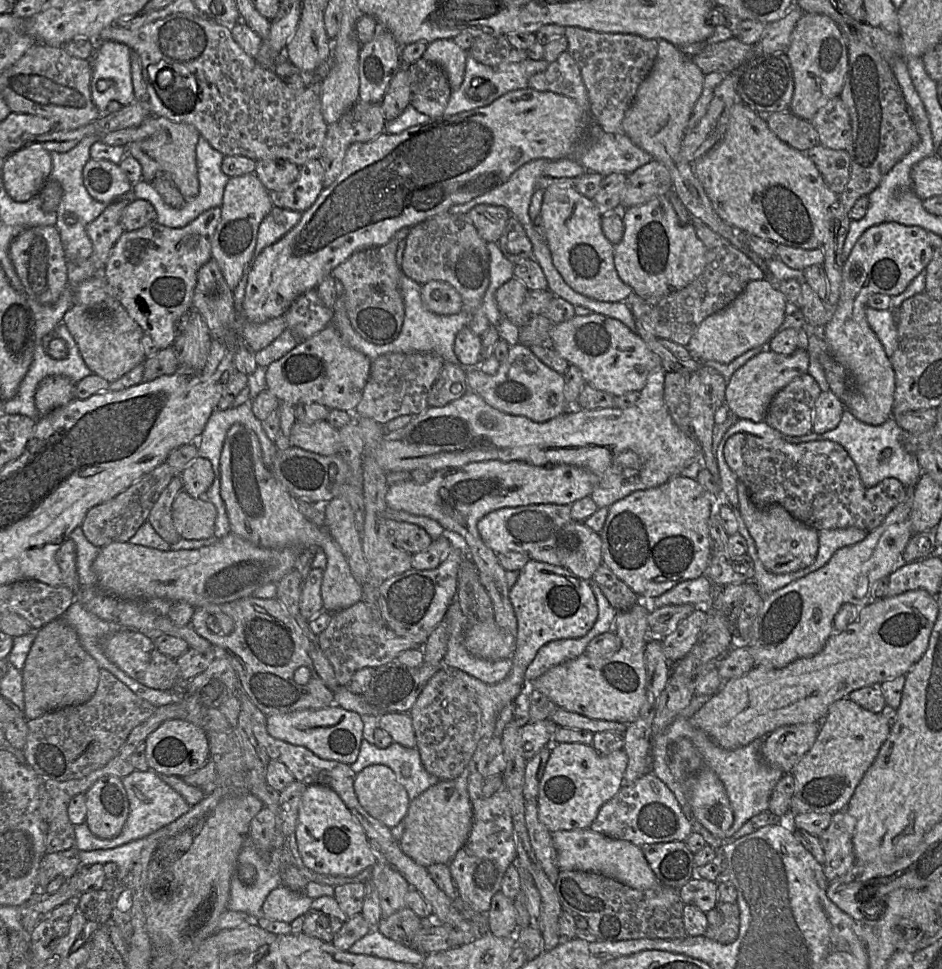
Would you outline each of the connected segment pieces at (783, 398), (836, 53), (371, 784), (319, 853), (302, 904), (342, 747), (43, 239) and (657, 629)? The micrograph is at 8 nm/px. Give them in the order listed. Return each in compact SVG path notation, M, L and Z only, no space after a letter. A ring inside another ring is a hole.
M809 374L796 377L774 395L764 421L788 436L810 433L815 403L821 391L816 380Z
M804 12L798 20L786 49L793 72L794 92L790 112L811 120L830 99L839 96L848 69L848 52L845 39L837 24L828 16Z
M370 765L356 774L354 791L363 809L390 829L407 815L408 793L385 765Z
M307 785L303 792L296 826L296 841L305 866L317 873L353 877L377 862L369 839L341 798L327 786Z
M279 886L266 897L262 905L262 915L269 920L291 924L297 917L310 911L312 901L303 892Z
M332 705L267 716L266 727L267 732L276 739L303 746L321 759L351 765L359 755L364 725L358 713Z
M35 226L23 230L10 243L9 256L28 298L54 304L67 287L67 260L56 226Z
M692 604L666 605L652 608L648 614L649 635L664 638L673 632L678 624L688 617L696 607Z

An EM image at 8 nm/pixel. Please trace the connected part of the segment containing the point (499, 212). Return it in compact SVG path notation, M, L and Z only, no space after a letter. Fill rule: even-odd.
M478 205L468 213L468 217L484 241L497 243L511 215L503 206Z

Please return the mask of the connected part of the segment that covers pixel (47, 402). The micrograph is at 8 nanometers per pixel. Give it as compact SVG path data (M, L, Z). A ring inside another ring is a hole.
M62 375L44 378L37 386L34 395L35 406L40 416L72 401L75 385L68 377Z

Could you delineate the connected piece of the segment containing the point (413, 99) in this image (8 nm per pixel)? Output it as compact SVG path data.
M423 57L406 67L411 90L410 104L431 118L441 117L452 93L444 70Z

